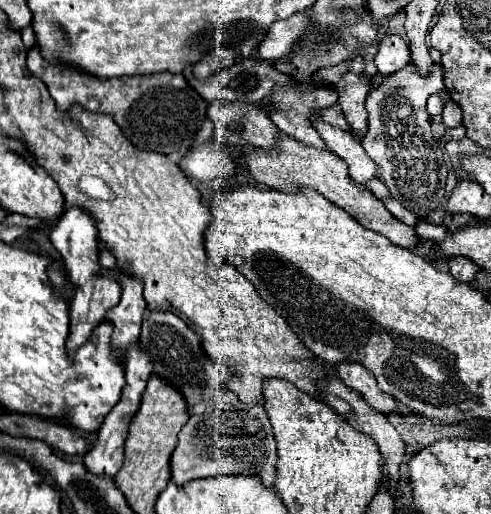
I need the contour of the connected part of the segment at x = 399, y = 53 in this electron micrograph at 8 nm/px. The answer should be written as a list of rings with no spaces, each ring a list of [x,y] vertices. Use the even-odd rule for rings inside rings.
[[[388,35],[382,39],[374,63],[380,73],[396,73],[410,61],[410,47],[400,35]]]

